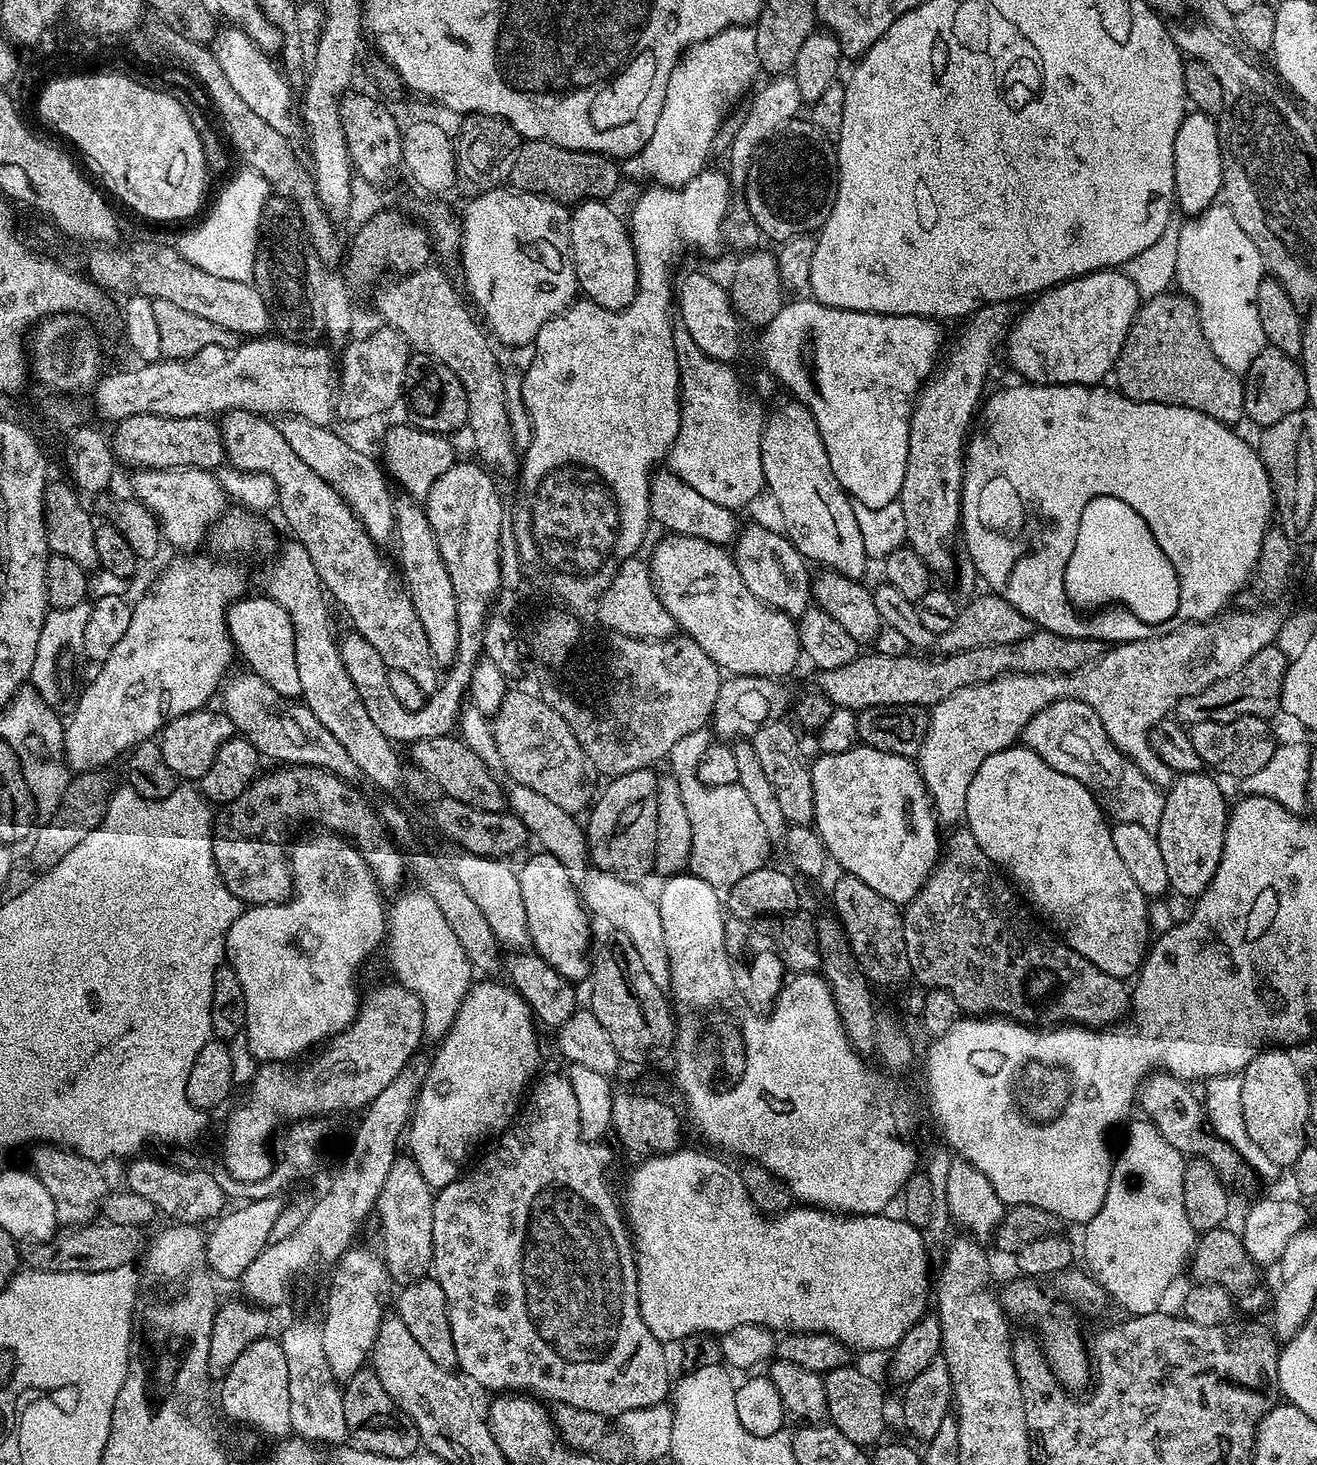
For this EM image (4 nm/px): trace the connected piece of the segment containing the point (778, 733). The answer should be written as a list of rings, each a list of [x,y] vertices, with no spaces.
[[[779,719],[765,723],[753,733],[751,742],[759,757],[762,769],[774,788],[787,823],[811,825],[815,819],[811,767],[807,758],[805,760],[802,754],[796,734],[797,729],[791,723],[788,725],[785,722],[783,719]]]

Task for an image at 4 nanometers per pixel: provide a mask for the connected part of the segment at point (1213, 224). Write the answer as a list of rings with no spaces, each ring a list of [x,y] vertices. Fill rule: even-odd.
[[[1215,204],[1200,215],[1183,221],[1178,238],[1175,285],[1185,296],[1191,297],[1199,310],[1199,322],[1203,334],[1215,357],[1236,375],[1245,375],[1254,358],[1267,346],[1267,340],[1258,319],[1258,286],[1264,279],[1266,265],[1257,244],[1247,237],[1235,221],[1232,211],[1225,204]]]

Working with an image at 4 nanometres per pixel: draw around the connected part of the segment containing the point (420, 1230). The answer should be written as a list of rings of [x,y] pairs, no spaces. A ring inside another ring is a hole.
[[[400,1154],[397,1155],[396,1161],[390,1166],[390,1174],[386,1174],[386,1182],[382,1182],[382,1190],[376,1199],[376,1206],[374,1209],[375,1215],[380,1215],[380,1248],[384,1267],[388,1269],[388,1275],[393,1281],[400,1280],[401,1285],[408,1284],[411,1280],[419,1280],[432,1267],[432,1251],[434,1250],[434,1202],[436,1201],[434,1190],[426,1182],[426,1178],[422,1178],[422,1170],[418,1170],[418,1166],[413,1162],[411,1155]]]

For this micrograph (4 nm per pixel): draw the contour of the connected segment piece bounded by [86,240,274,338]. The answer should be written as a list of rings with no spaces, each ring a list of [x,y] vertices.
[[[136,240],[133,244],[121,243],[119,246],[96,246],[88,256],[88,268],[86,272],[95,280],[105,292],[115,294],[121,292],[121,297],[150,296],[153,300],[165,300],[174,302],[186,314],[198,314],[198,318],[206,318],[206,322],[214,322],[222,326],[227,332],[240,338],[259,338],[273,327],[274,312],[266,299],[265,293],[255,283],[246,280],[231,280],[230,278],[218,278],[218,274],[206,274],[198,266],[186,262],[182,258],[179,247],[168,244],[159,244],[156,240]]]

